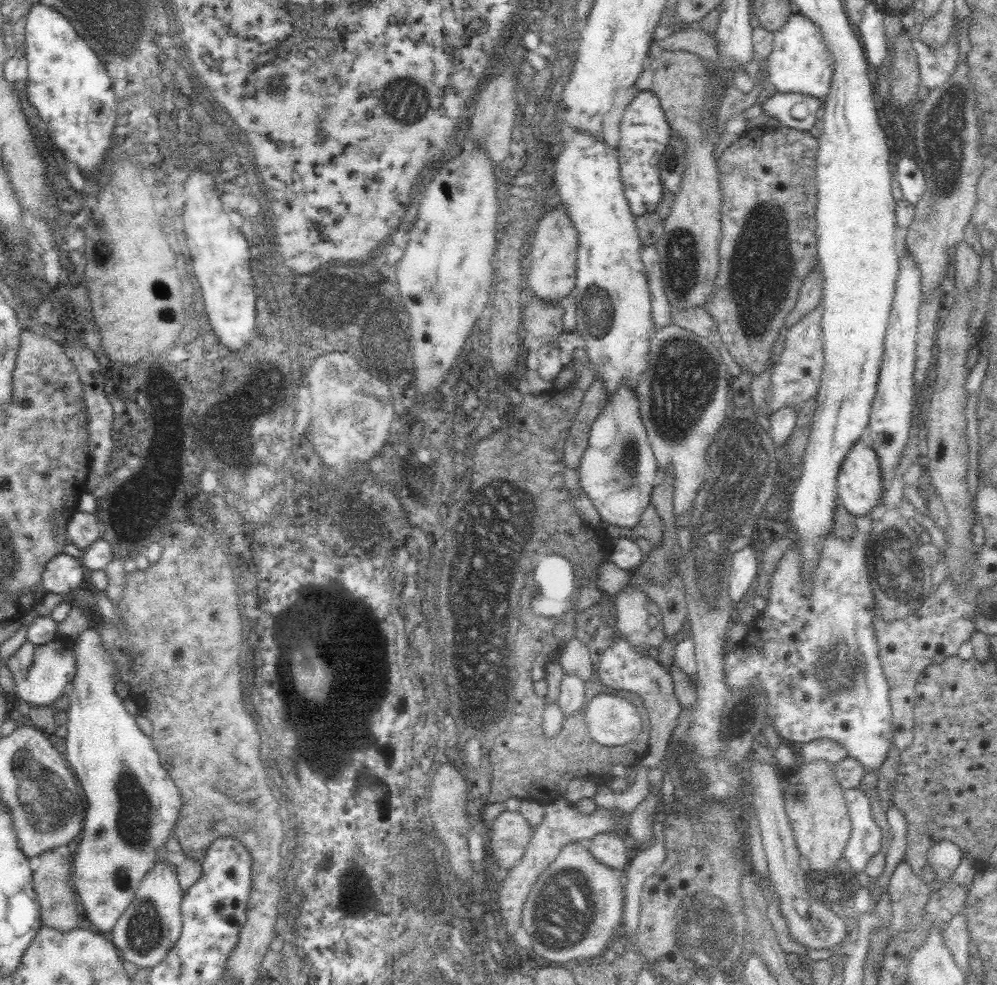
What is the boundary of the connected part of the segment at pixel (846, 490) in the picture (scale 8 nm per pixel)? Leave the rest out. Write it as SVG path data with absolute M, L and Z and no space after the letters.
M858 439L847 452L837 476L840 502L854 517L871 516L874 509L881 503L884 494L884 480L881 476L879 458L873 447L868 447Z

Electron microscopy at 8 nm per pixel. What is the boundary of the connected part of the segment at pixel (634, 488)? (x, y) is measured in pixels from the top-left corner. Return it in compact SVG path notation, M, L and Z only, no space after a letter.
M623 382L594 420L589 443L578 468L579 482L604 522L634 528L651 503L654 476L658 470L647 430L639 413L639 400L634 388Z

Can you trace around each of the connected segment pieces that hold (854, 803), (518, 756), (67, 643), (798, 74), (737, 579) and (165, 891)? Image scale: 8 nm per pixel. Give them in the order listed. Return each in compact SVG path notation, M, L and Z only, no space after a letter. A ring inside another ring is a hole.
M849 788L844 792L851 821L851 835L843 852L843 858L851 866L853 874L862 876L872 858L880 850L882 830L876 824L870 801L863 788Z
M530 608L522 616L522 628L516 637L516 681L513 686L513 714L509 726L495 739L489 752L492 765L491 786L488 793L489 804L495 802L506 803L510 797L536 800L547 805L562 800L563 788L569 781L569 774L576 772L579 776L604 780L596 784L605 784L607 772L612 762L594 764L608 760L606 753L608 748L596 743L591 737L586 721L582 713L574 716L566 716L561 731L556 738L546 738L543 733L543 710L545 709L545 697L538 696L533 687L531 669L537 654L546 645L553 643L555 631L554 621L544 614L533 613ZM576 762L576 764L574 764Z
M56 635L46 644L32 644L26 640L23 645L9 656L6 662L16 684L16 694L35 706L51 705L67 690L68 685L77 673L77 660L72 648L74 639L66 635Z
M800 12L793 13L778 33L774 33L774 48L767 58L768 79L778 92L800 92L826 101L834 76L834 61L826 47L822 30Z
M748 545L734 553L728 575L728 594L735 606L748 591L752 591L754 576L759 574L756 552Z
M157 860L154 868L142 879L132 902L120 915L111 931L112 942L121 952L123 960L132 962L138 969L152 968L163 961L181 935L183 894L176 868L165 861Z

